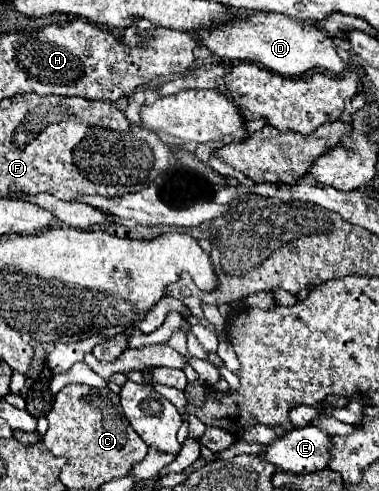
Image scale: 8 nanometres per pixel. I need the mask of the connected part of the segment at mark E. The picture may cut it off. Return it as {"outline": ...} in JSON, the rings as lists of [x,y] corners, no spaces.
{"outline":[[[318,426],[294,428],[268,446],[264,460],[286,472],[316,472],[328,468],[332,436]]]}

